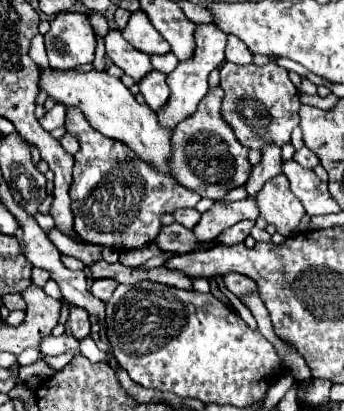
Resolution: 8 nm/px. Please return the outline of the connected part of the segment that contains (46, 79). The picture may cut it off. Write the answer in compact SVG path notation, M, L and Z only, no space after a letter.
M44 68L40 72L40 90L48 94L48 98L64 104L66 108L74 106L80 108L84 118L90 122L94 130L100 134L120 140L130 146L138 158L152 164L164 174L170 174L168 156L172 154L170 136L172 132L158 126L156 112L148 106L136 102L132 92L120 82L120 78L110 76L106 70L90 70L90 72L76 72L76 70L54 70Z

